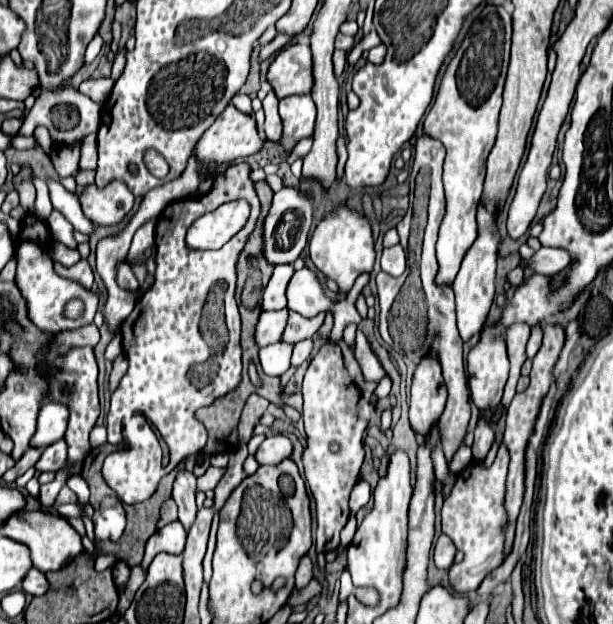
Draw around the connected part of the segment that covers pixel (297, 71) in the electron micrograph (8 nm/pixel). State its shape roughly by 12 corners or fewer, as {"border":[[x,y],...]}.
{"border":[[306,43],[286,45],[268,69],[276,95],[312,91]]}

